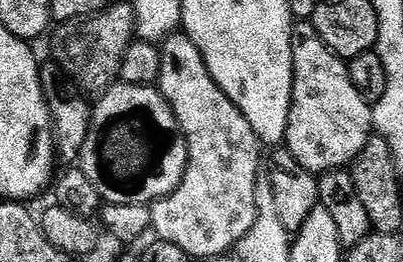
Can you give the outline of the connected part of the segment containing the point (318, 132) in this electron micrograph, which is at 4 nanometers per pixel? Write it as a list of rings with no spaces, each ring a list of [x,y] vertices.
[[[298,21],[293,24],[291,43],[292,61],[294,62],[294,88],[292,89],[291,95],[291,112],[288,113],[287,133],[284,142],[285,150],[290,151],[292,153],[292,157],[296,157],[296,161],[300,161],[300,165],[304,165],[304,169],[308,169],[315,173],[349,168],[357,155],[361,153],[362,149],[364,149],[364,145],[368,144],[371,134],[374,131],[374,112],[371,104],[367,103],[361,95],[360,89],[353,84],[347,60],[341,59],[341,57],[336,53],[332,53],[332,49],[328,49],[328,45],[324,45],[324,41],[320,41],[320,37],[316,33],[316,29],[310,22]]]

